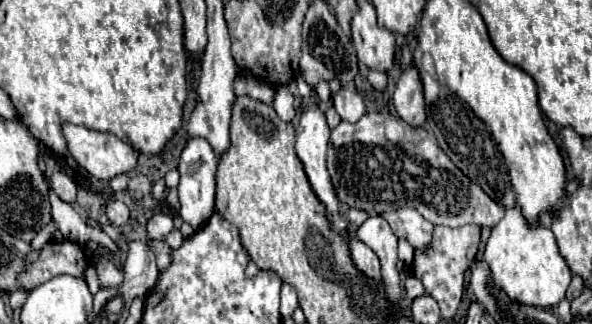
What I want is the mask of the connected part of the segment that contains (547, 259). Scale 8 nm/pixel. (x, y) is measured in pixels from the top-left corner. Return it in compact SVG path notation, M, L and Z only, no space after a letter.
M520 206L508 208L504 218L492 228L484 248L484 260L490 266L492 278L502 286L502 290L506 290L506 294L510 294L510 298L538 308L556 306L566 296L572 278L566 260L558 252L552 230L542 226L538 220L528 222Z

